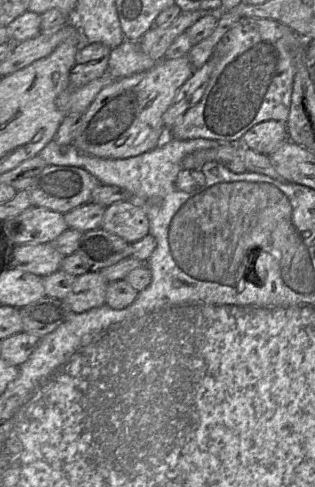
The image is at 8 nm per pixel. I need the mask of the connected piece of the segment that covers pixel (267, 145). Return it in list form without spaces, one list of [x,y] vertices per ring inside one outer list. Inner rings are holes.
[[[268,120],[249,129],[242,136],[240,143],[257,153],[270,155],[287,140],[287,123]]]

